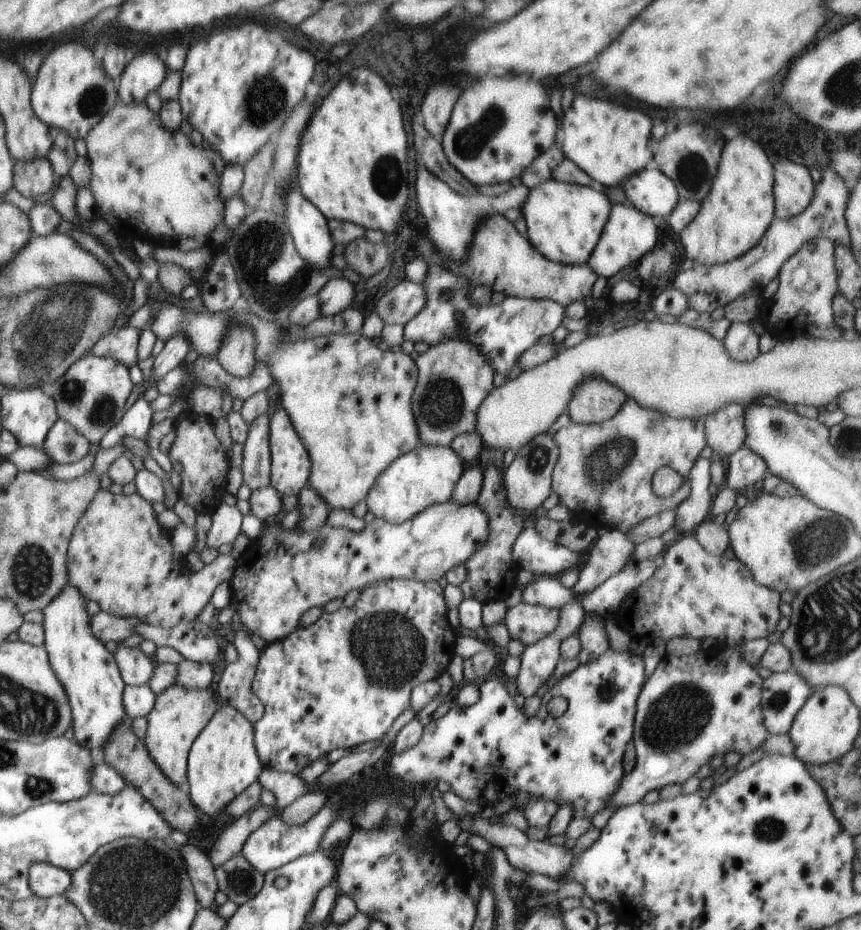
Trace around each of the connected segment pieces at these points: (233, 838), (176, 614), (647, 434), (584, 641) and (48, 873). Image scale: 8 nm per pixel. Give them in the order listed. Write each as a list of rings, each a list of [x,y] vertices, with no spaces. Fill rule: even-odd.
[[[260,804],[249,813],[234,819],[214,842],[208,855],[211,863],[216,868],[236,856],[241,852],[250,834],[274,817],[278,817],[274,806]]]
[[[100,488],[74,527],[67,548],[68,581],[87,600],[98,602],[104,612],[116,613],[121,617],[136,615],[140,622],[162,627],[174,626],[182,621],[194,621],[210,603],[218,584],[232,578],[237,561],[231,555],[219,554],[200,571],[190,571],[186,562],[176,562],[172,558],[172,540],[168,535],[158,524],[152,504],[137,492],[130,495],[112,494],[109,490]]]
[[[628,398],[621,409],[607,421],[591,425],[570,422],[553,436],[559,448],[559,457],[551,476],[551,492],[557,494],[559,504],[566,506],[571,512],[592,512],[592,518],[596,518],[597,522],[592,526],[599,527],[601,523],[609,522],[612,523],[612,528],[626,534],[632,527],[639,525],[641,520],[662,511],[674,511],[683,500],[690,497],[689,472],[707,444],[703,423],[700,419],[674,418],[660,411],[641,407],[633,398]],[[664,465],[673,468],[684,478],[679,489],[670,497],[659,497],[652,491],[652,476]]]
[[[600,616],[588,617],[579,626],[578,638],[581,642],[581,651],[577,656],[580,663],[587,663],[610,650],[609,640],[605,629],[604,618]]]
[[[32,863],[29,872],[29,885],[36,897],[64,895],[70,888],[72,872],[55,867],[50,863]]]

